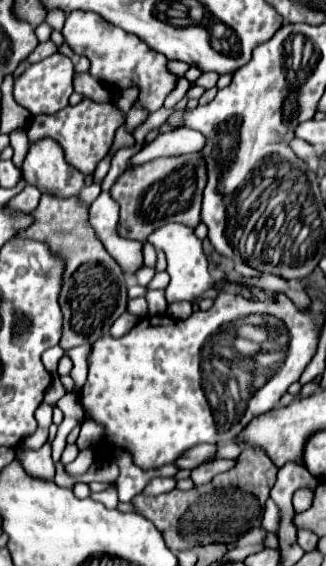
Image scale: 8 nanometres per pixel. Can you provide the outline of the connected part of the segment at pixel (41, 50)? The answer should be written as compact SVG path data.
M44 41L44 43L38 43L36 51L28 57L28 61L30 61L30 63L38 63L38 61L50 57L52 53L56 53L56 45L54 45L52 41Z

